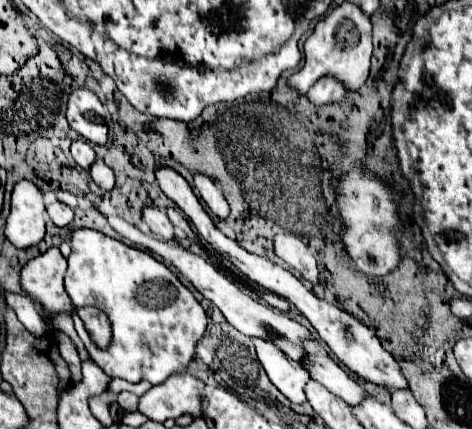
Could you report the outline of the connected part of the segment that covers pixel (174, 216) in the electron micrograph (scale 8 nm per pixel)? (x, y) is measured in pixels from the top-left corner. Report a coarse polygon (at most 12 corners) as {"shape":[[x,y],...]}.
{"shape":[[168,208],[170,222],[182,228],[188,238],[196,238],[188,220],[176,208]]}

